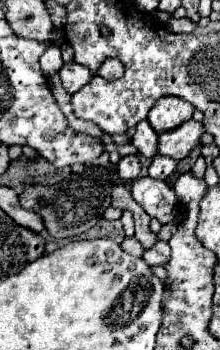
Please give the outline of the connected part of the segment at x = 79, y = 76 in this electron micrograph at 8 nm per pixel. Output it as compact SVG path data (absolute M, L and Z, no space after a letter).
M67 62L63 64L63 68L59 70L59 76L61 76L61 82L63 82L63 88L73 94L77 92L81 86L85 86L89 80L91 80L91 72L89 68L77 64L77 62Z

